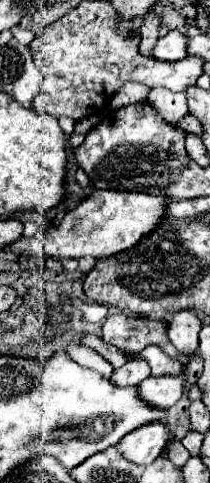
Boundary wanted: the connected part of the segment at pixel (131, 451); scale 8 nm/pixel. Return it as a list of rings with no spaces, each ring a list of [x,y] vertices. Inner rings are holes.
[[[165,423],[161,425],[143,425],[137,429],[137,433],[129,433],[129,437],[123,437],[117,443],[119,453],[137,463],[137,465],[149,465],[153,459],[157,459],[165,445],[169,441],[169,431]]]

